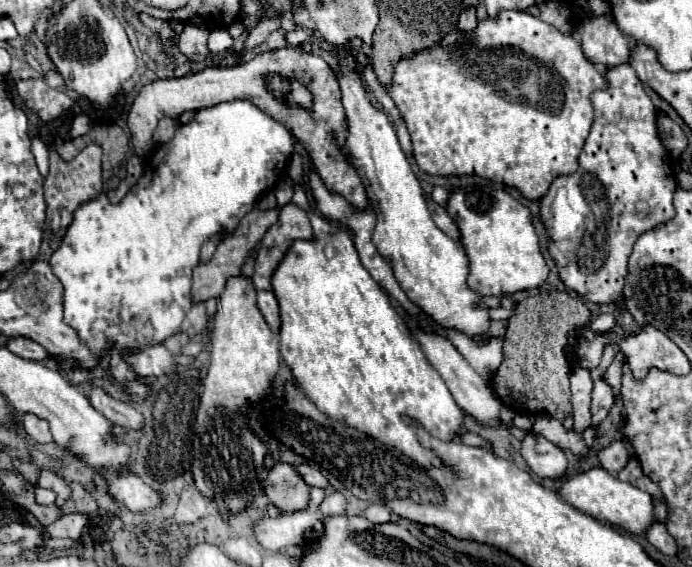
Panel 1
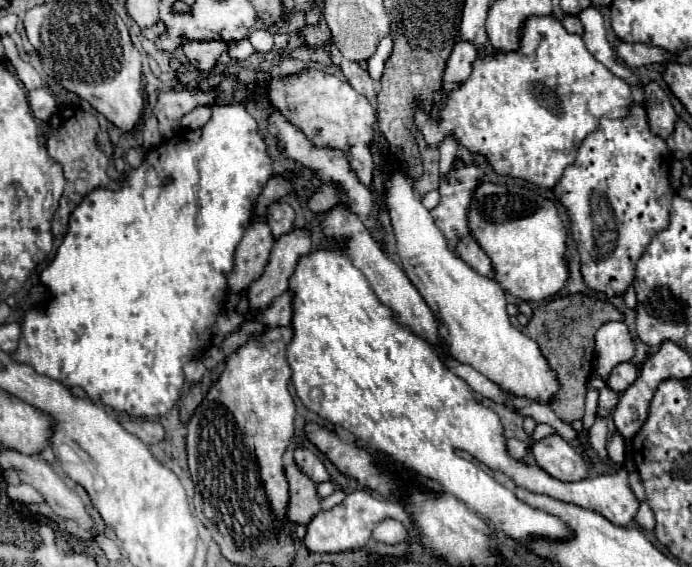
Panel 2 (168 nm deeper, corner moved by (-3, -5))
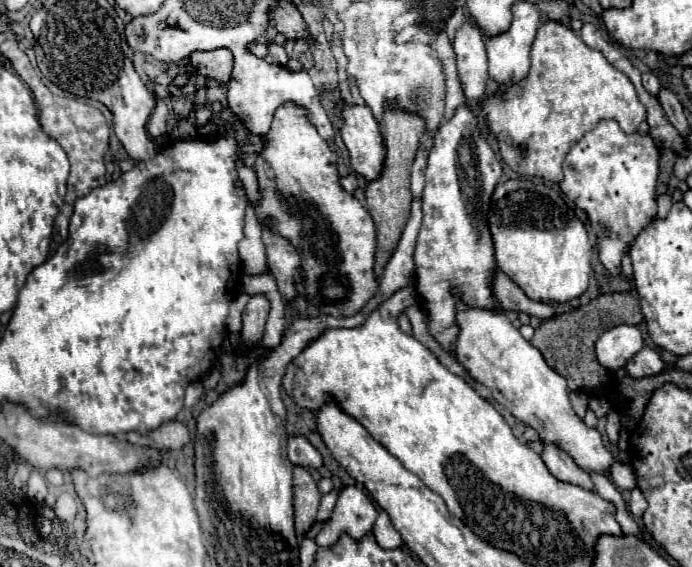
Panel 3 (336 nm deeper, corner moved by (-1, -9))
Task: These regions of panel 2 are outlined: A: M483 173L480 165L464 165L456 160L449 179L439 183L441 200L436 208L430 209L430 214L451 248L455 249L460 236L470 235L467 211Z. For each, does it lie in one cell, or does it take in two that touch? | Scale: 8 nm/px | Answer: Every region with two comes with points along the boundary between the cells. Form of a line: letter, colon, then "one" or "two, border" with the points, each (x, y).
A: one

